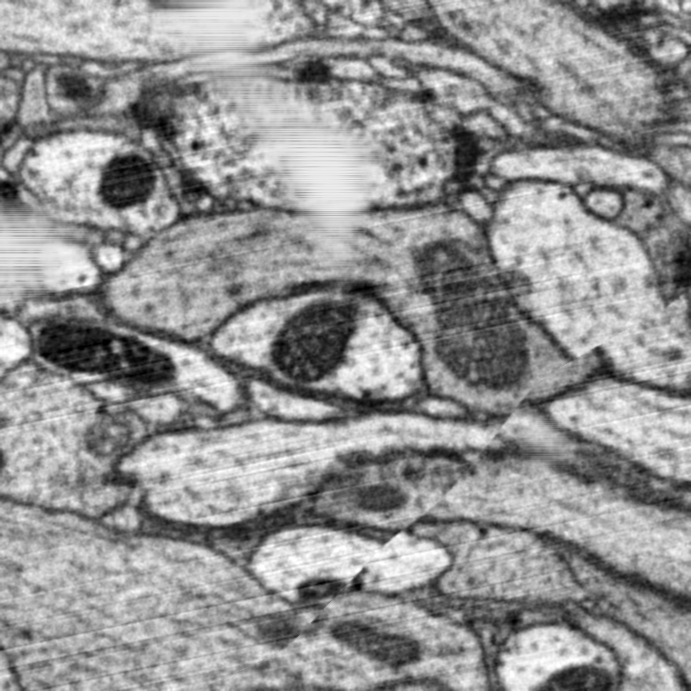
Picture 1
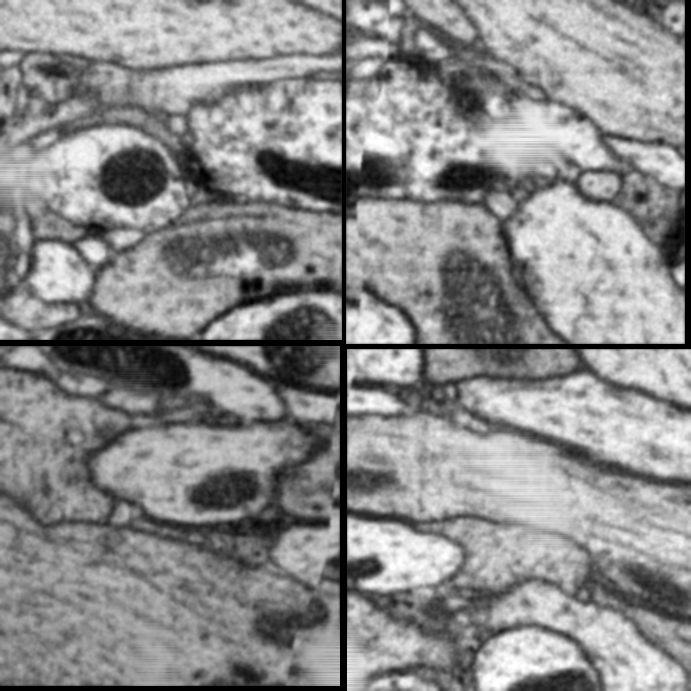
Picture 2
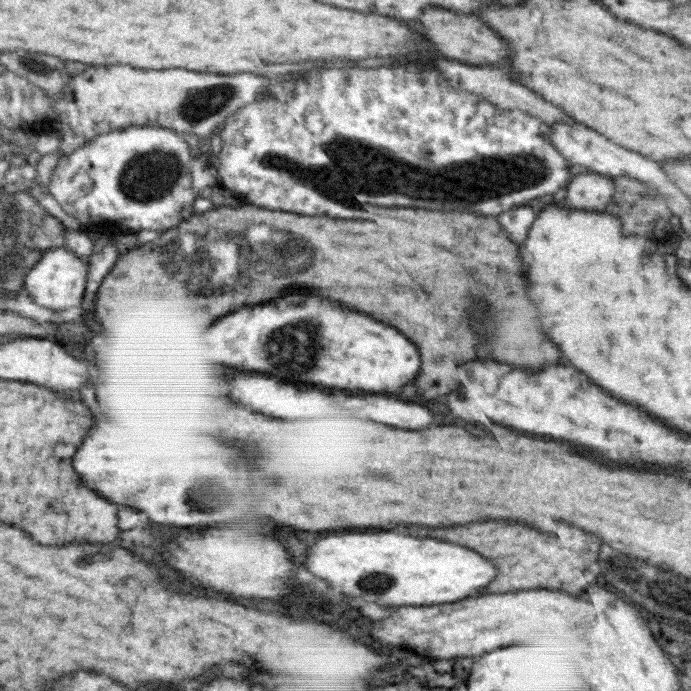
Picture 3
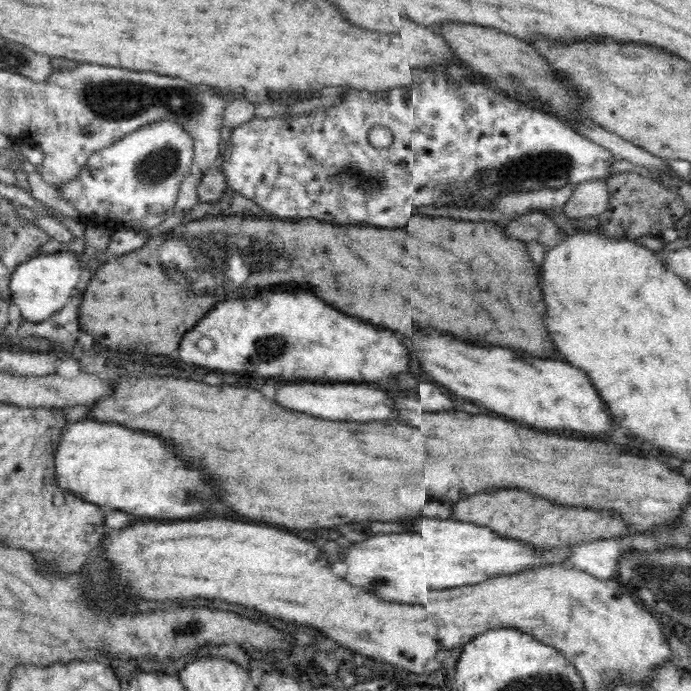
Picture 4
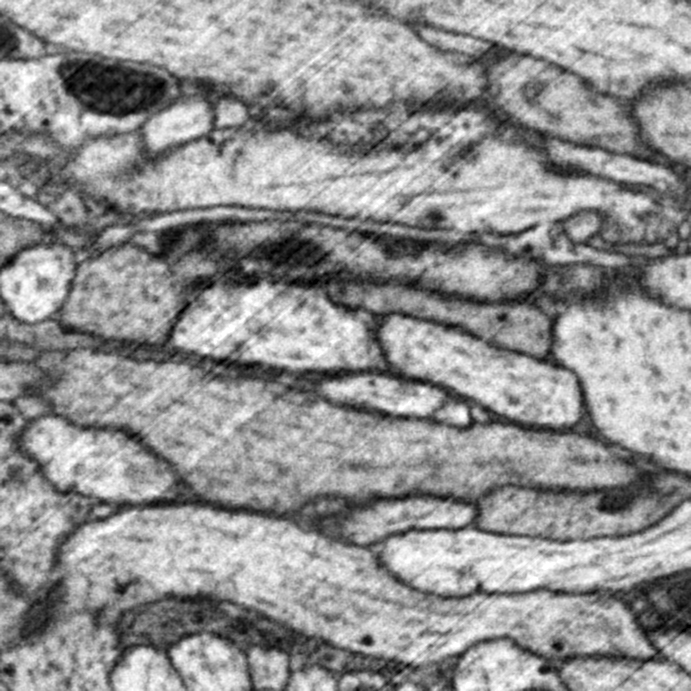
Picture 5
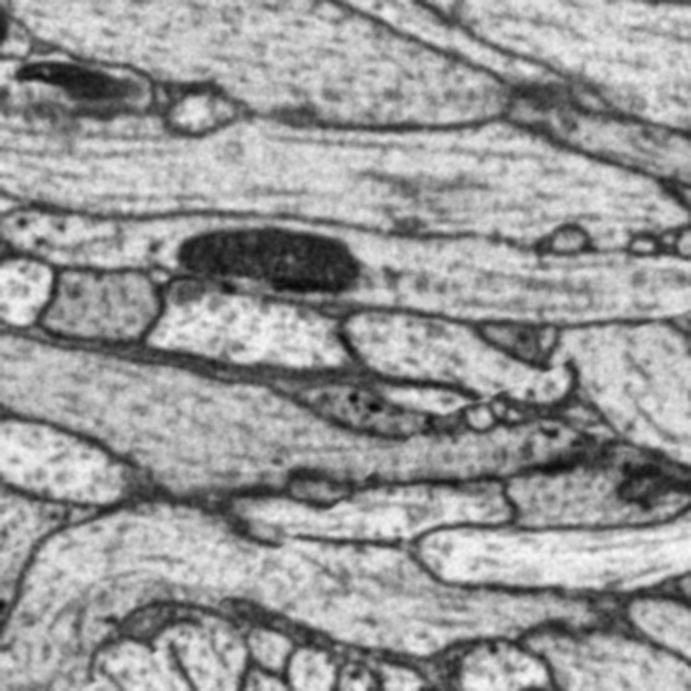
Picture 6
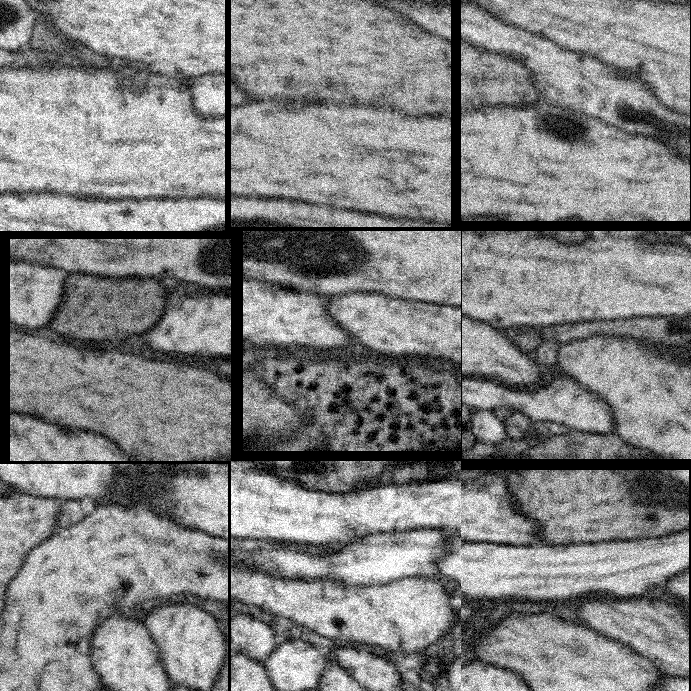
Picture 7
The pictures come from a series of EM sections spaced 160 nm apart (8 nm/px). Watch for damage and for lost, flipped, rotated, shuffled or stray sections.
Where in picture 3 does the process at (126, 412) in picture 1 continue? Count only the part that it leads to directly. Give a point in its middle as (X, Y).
(19, 446)

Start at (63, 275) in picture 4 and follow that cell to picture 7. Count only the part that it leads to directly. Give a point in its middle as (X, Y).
(29, 296)

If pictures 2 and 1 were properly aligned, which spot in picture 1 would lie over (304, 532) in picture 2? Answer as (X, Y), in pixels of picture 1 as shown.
(302, 536)

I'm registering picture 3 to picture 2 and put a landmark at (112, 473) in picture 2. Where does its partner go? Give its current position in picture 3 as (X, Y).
(125, 478)

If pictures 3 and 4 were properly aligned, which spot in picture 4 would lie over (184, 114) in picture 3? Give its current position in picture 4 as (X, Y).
(180, 114)

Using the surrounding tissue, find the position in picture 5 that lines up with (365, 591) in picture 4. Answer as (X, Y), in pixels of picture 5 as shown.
(364, 582)

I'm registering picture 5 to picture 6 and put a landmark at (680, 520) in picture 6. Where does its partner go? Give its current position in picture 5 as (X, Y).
(672, 525)

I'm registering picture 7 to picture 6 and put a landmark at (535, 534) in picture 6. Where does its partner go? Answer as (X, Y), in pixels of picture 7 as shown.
(525, 548)

